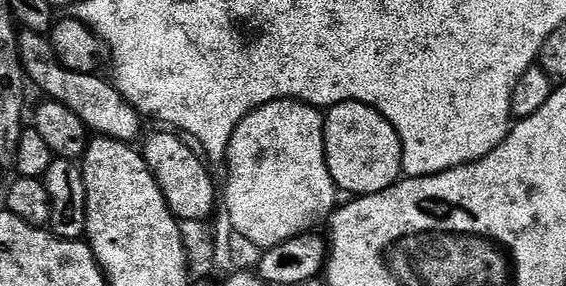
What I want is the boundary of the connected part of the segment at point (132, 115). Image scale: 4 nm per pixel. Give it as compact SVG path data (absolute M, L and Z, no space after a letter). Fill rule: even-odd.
M25 31L19 35L19 39L20 54L27 79L36 85L43 95L70 108L82 120L84 126L95 135L129 144L135 143L141 137L140 130L144 124L142 116L117 92L111 81L100 78L101 75L97 73L70 72L55 60L51 41L45 35Z

